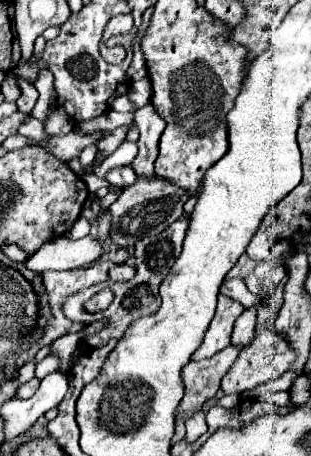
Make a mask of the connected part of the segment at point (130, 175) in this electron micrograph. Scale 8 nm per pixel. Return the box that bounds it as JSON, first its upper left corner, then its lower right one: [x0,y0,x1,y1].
[106,166,136,188]

